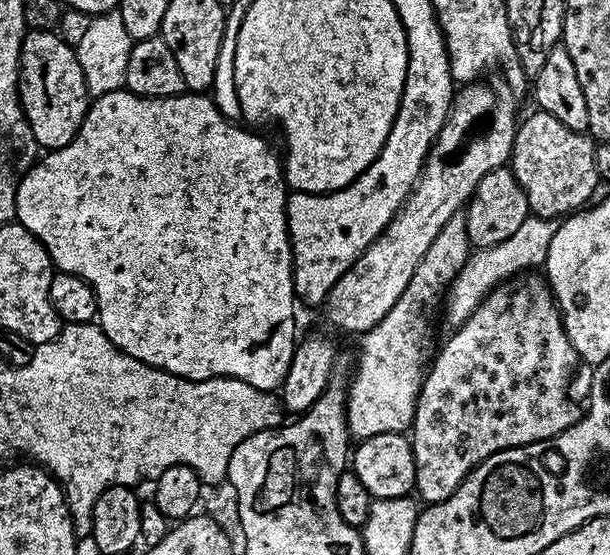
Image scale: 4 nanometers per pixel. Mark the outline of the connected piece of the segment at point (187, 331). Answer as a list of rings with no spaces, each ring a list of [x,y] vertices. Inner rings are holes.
[[[127,90],[102,94],[101,96],[95,97],[95,99],[89,103],[88,113],[85,114],[82,126],[74,139],[66,146],[45,151],[43,153],[44,157],[41,155],[39,159],[35,161],[37,164],[34,165],[25,176],[23,173],[23,175],[19,177],[16,186],[16,220],[27,232],[34,234],[34,238],[38,238],[38,242],[42,242],[42,246],[48,251],[51,267],[55,269],[55,271],[74,274],[78,278],[82,278],[92,287],[96,295],[96,315],[100,328],[106,334],[106,338],[110,338],[110,342],[114,342],[114,346],[118,346],[120,352],[130,354],[130,358],[138,358],[138,362],[146,362],[150,366],[161,368],[170,374],[181,376],[187,380],[213,380],[219,376],[233,376],[236,380],[246,382],[258,390],[272,392],[283,385],[286,374],[290,370],[292,354],[296,351],[298,343],[298,335],[296,336],[296,308],[298,309],[298,301],[296,299],[296,291],[292,285],[292,244],[288,241],[289,193],[287,191],[280,192],[280,184],[282,188],[281,161],[279,159],[271,160],[271,158],[268,157],[267,142],[264,140],[255,140],[250,133],[243,132],[243,130],[239,128],[240,126],[239,123],[227,120],[227,118],[220,113],[220,107],[217,106],[215,99],[208,94],[135,96],[133,92]]]

